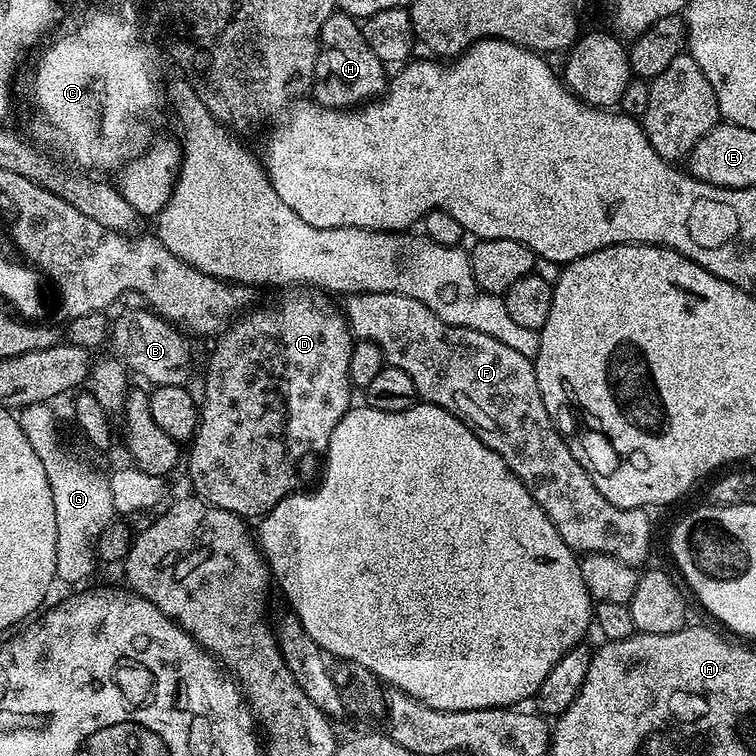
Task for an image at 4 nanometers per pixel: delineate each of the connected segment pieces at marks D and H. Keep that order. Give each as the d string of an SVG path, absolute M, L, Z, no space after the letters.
M288 290L285 296L276 300L273 308L253 307L245 311L243 315L232 321L215 341L216 349L208 360L208 373L202 376L204 391L200 410L200 427L196 429L196 435L190 441L190 447L186 452L186 464L188 460L188 480L197 497L205 500L207 504L218 506L222 510L230 510L236 516L245 518L259 518L269 512L278 501L301 487L299 472L304 472L308 464L312 464L320 457L323 457L328 450L330 434L334 434L334 426L338 426L340 419L348 413L353 403L352 395L354 389L350 382L350 354L354 337L348 326L347 319L339 307L331 308L324 300L319 300L317 293L312 290Z
M334 11L322 26L320 57L314 69L315 103L324 108L347 110L375 100L386 87L386 65L370 50L361 21L342 11Z

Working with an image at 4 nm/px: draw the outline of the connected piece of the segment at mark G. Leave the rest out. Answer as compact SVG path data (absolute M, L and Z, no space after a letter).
M31 404L19 413L18 419L30 446L34 446L34 454L42 458L42 470L46 470L46 478L54 494L54 518L58 526L56 580L80 586L98 565L96 539L108 524L113 523L112 495L105 473L95 472L90 465L60 445L60 428L50 409L48 404Z

